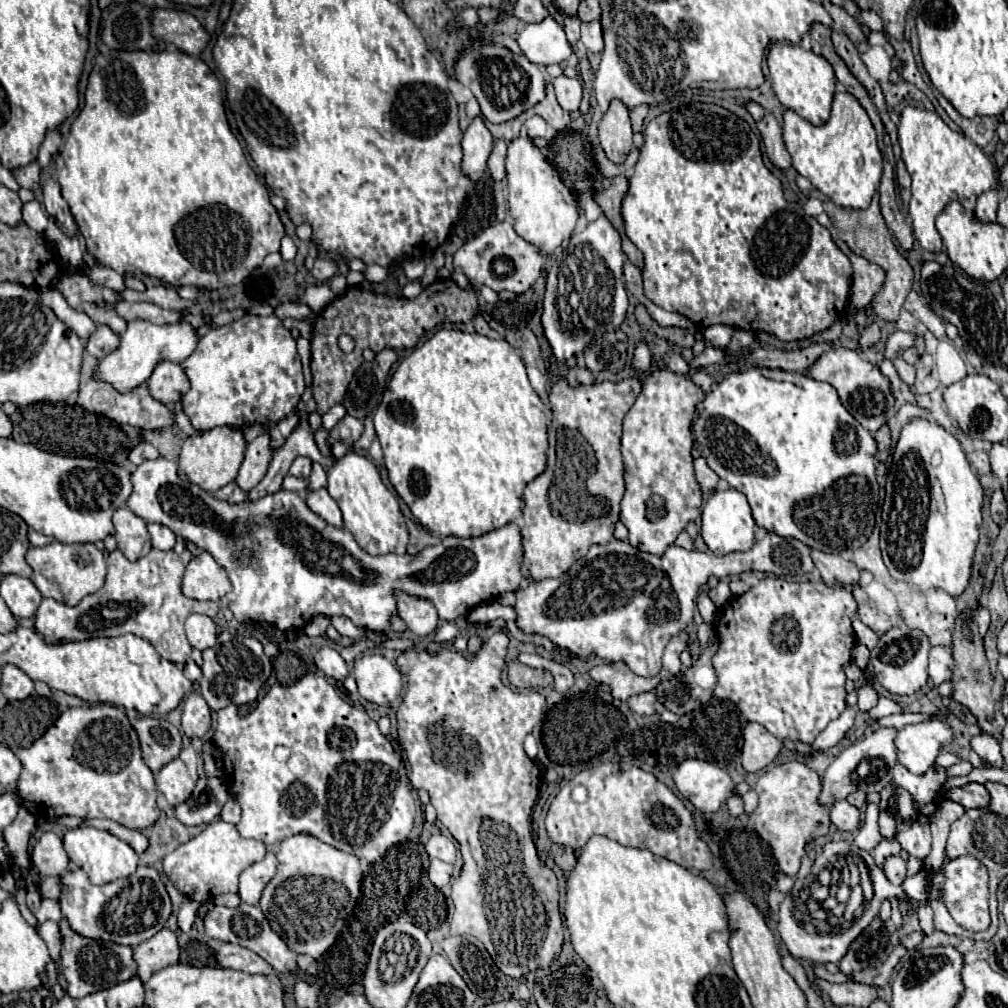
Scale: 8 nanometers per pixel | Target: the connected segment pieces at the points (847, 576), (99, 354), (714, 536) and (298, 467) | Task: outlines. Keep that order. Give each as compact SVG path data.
M812 550L814 564L828 586L856 586L860 580L860 572L856 564L844 560L838 554L826 554L820 550Z
M98 326L96 334L88 340L86 350L96 358L104 358L104 354L110 354L112 350L116 350L116 346L120 346L120 336L116 332L112 332L108 326Z
M732 488L716 490L704 504L700 534L706 542L706 546L710 548L710 552L716 556L724 556L724 554L730 554L736 550L750 550L754 544L754 526L756 524L750 514L748 500L738 490L732 490Z
M296 458L296 462L290 468L290 474L296 478L308 478L312 472L312 460L310 458Z

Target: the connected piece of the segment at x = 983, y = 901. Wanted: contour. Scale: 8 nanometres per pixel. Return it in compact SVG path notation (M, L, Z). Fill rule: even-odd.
M966 854L960 858L952 858L942 864L940 868L944 876L944 884L940 888L940 898L946 904L950 916L966 930L978 932L986 930L990 924L990 914L988 914L988 870L986 866L974 856Z

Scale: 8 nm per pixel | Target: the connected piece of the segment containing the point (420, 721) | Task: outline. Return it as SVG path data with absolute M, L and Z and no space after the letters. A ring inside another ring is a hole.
M498 630L490 636L474 660L466 660L460 652L440 650L436 656L422 652L402 652L398 670L408 678L408 688L396 712L400 744L410 764L410 782L414 788L426 788L430 802L438 812L438 820L458 840L464 856L460 878L452 884L452 900L456 906L452 936L476 936L490 952L496 966L510 978L522 978L530 968L548 968L560 954L564 928L558 910L558 880L546 868L532 840L530 814L538 798L542 772L524 752L524 738L540 722L546 698L540 692L518 694L500 680L502 660L508 650L508 634Z

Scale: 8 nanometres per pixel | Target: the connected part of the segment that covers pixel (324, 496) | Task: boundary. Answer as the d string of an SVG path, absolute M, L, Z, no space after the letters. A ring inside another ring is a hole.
M326 488L322 490L316 490L316 492L310 492L308 498L306 498L306 504L312 512L316 512L322 520L326 520L328 524L336 526L336 528L342 528L344 522L342 522L342 512L336 504L336 500L328 494Z

